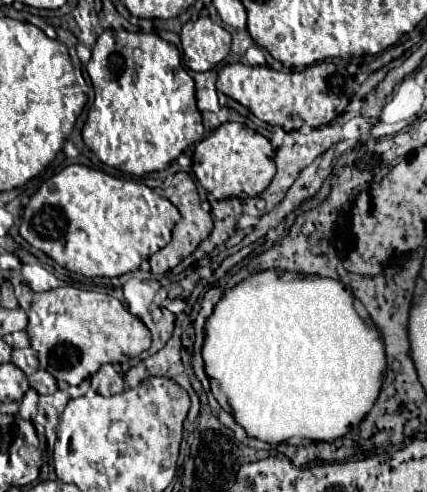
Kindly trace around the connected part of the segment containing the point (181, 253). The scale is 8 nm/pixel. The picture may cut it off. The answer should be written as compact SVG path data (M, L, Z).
M178 172L174 174L172 178L172 184L166 188L164 196L180 210L182 218L180 222L174 226L172 230L172 242L168 246L164 246L160 252L156 252L156 260L158 260L158 270L160 272L168 272L172 270L182 258L186 258L188 254L192 254L196 250L196 246L208 238L208 234L212 232L212 218L210 218L210 212L204 212L202 206L200 206L200 196L198 196L198 190L196 190L196 184L192 180L190 174L186 172Z

